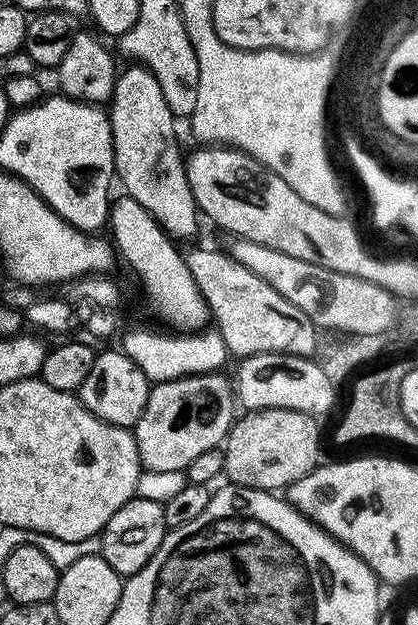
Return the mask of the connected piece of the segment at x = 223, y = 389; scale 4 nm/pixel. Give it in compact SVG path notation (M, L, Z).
M224 372L191 374L185 378L155 383L148 391L146 408L134 427L141 467L145 471L152 470L158 473L187 471L188 466L193 464L198 456L204 452L210 452L211 449L223 443L237 417L238 403L234 382L229 375L227 378Z

